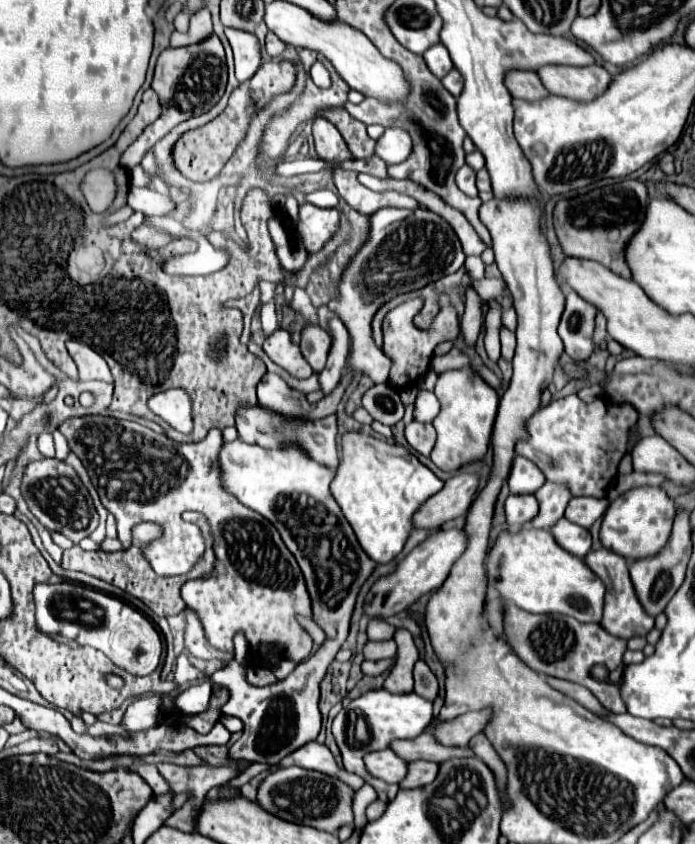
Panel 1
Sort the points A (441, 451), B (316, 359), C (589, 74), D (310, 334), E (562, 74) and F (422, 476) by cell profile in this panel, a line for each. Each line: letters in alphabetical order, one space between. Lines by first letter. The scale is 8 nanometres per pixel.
A
B D
C E
F

